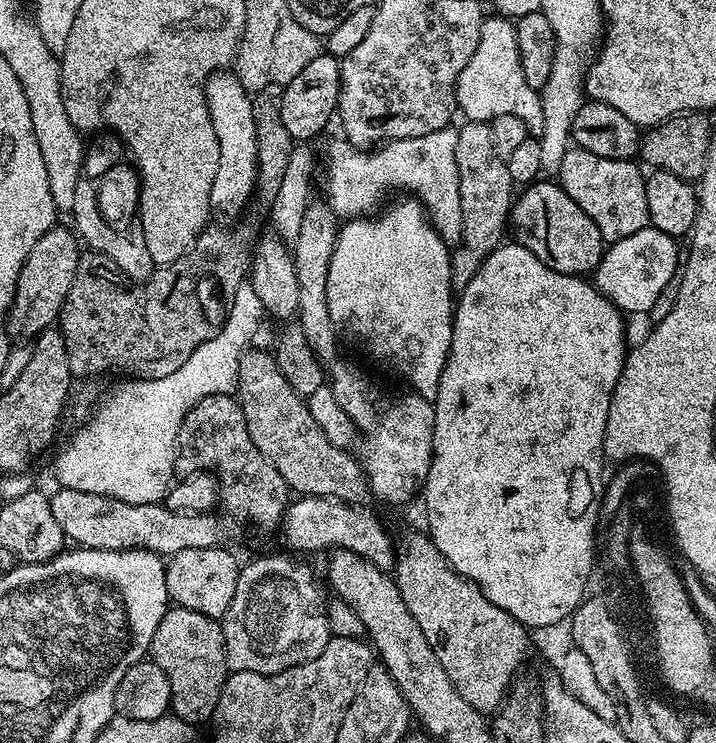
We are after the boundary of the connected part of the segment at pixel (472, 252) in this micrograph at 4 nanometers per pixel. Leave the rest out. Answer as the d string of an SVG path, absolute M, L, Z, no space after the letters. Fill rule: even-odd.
M468 120L464 125L459 125L456 132L455 155L458 164L458 186L461 187L464 228L461 230L461 243L451 249L450 261L452 260L452 280L457 284L457 289L463 290L470 282L470 278L478 274L485 258L495 248L500 247L505 239L506 225L512 211L514 185L505 157L498 155L494 151L494 142L490 142L490 123Z

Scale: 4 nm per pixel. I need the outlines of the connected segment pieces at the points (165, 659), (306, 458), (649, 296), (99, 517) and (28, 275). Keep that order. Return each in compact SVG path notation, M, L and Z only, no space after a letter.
M169 607L162 622L158 622L158 630L154 630L150 659L160 667L162 674L166 674L166 682L170 682L174 715L190 726L207 725L218 706L222 686L230 675L221 621L194 610Z
M249 347L241 354L236 383L246 430L250 430L254 446L266 454L293 493L301 497L327 496L333 500L360 502L364 495L369 495L370 489L359 461L351 451L334 446L334 442L322 434L322 426L314 422L305 397L287 384L275 355L256 347Z
M648 225L635 234L630 234L627 238L613 241L608 249L605 249L604 256L600 260L599 266L594 273L594 283L604 296L607 296L614 305L623 313L643 312L649 313L649 310L655 304L661 301L661 294L664 294L669 283L677 275L680 266L680 257L678 258L677 239L660 231L657 228Z
M63 486L57 487L57 489L57 492L53 491L50 496L54 518L58 518L58 524L62 526L65 537L73 545L82 548L93 548L94 550L147 548L149 552L155 552L161 557L170 558L187 548L215 548L221 543L220 524L207 511L181 514L163 503L127 504L121 500L111 500L108 496L86 494L82 490L70 490Z
M53 226L46 234L42 234L42 238L38 238L38 242L34 242L34 250L30 250L22 266L16 297L12 299L10 315L6 321L9 337L31 337L57 323L60 310L70 294L70 286L74 282L74 274L82 255L77 233L71 227L60 227Z

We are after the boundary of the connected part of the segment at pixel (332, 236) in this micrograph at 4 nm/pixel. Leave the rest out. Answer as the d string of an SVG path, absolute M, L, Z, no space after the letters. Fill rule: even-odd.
M322 202L322 204L309 203L304 212L301 228L298 230L294 241L294 251L292 252L292 260L296 264L298 286L300 287L298 326L303 329L306 342L312 347L317 358L324 366L331 366L338 360L338 356L336 356L338 329L330 318L326 278L330 270L330 258L336 249L336 240L340 236L341 227L341 217L328 202Z

